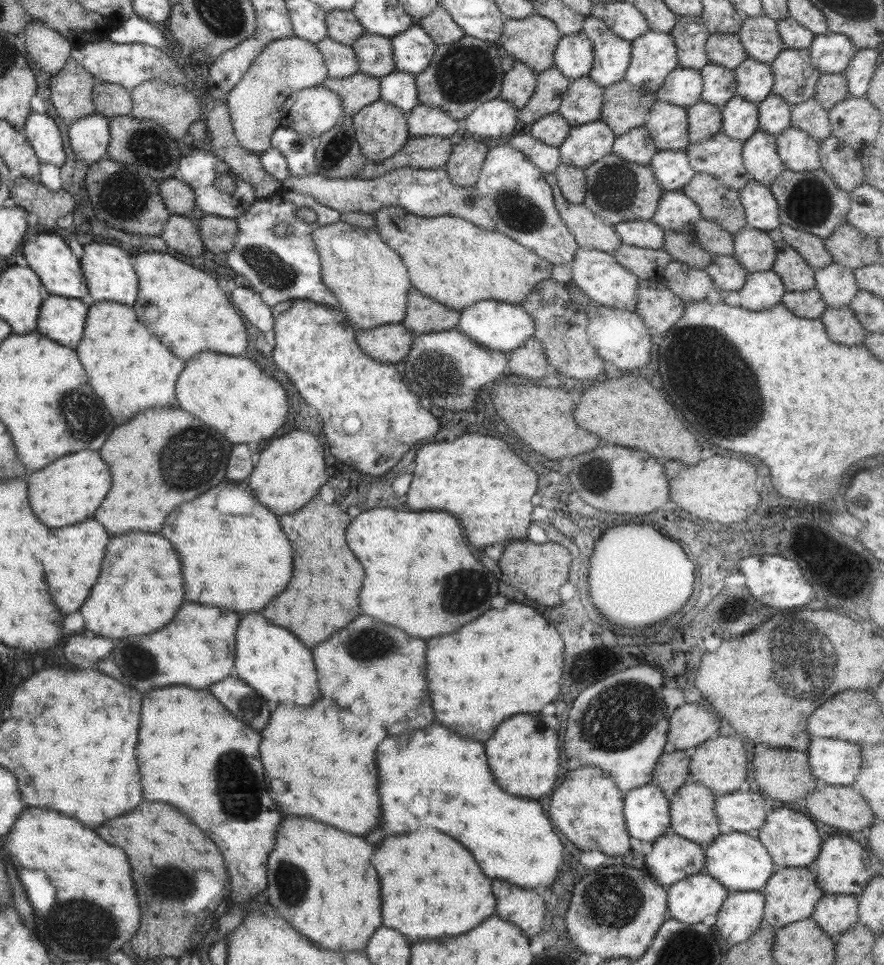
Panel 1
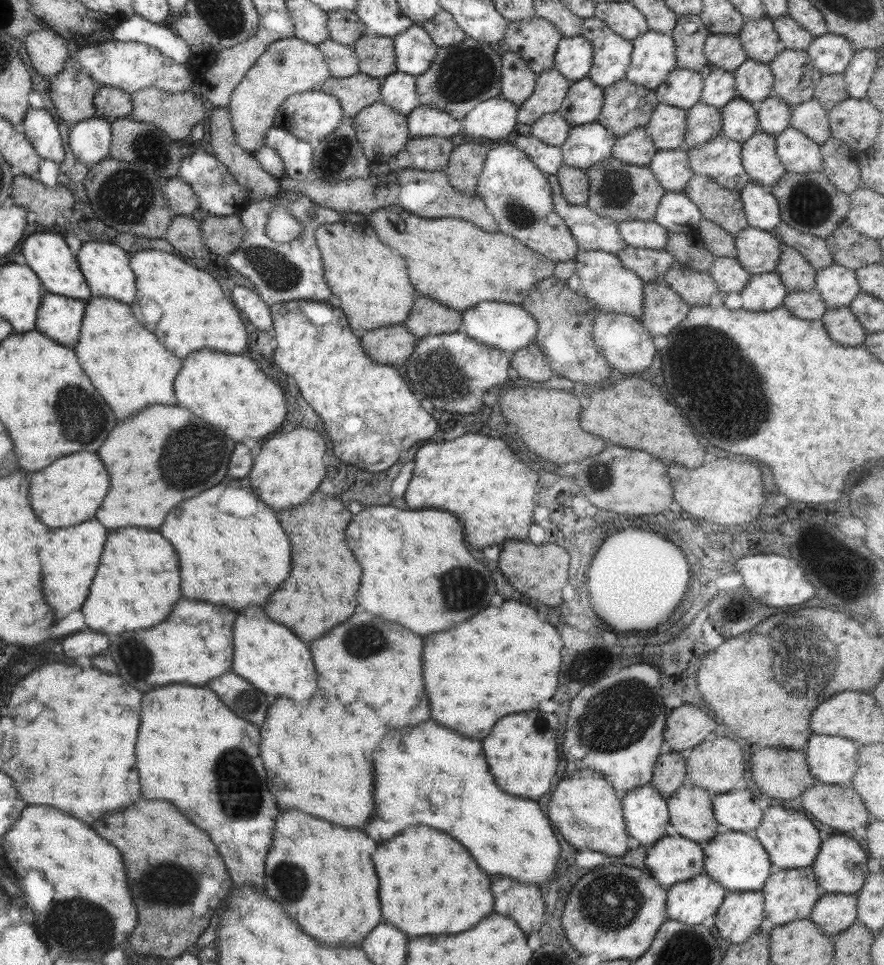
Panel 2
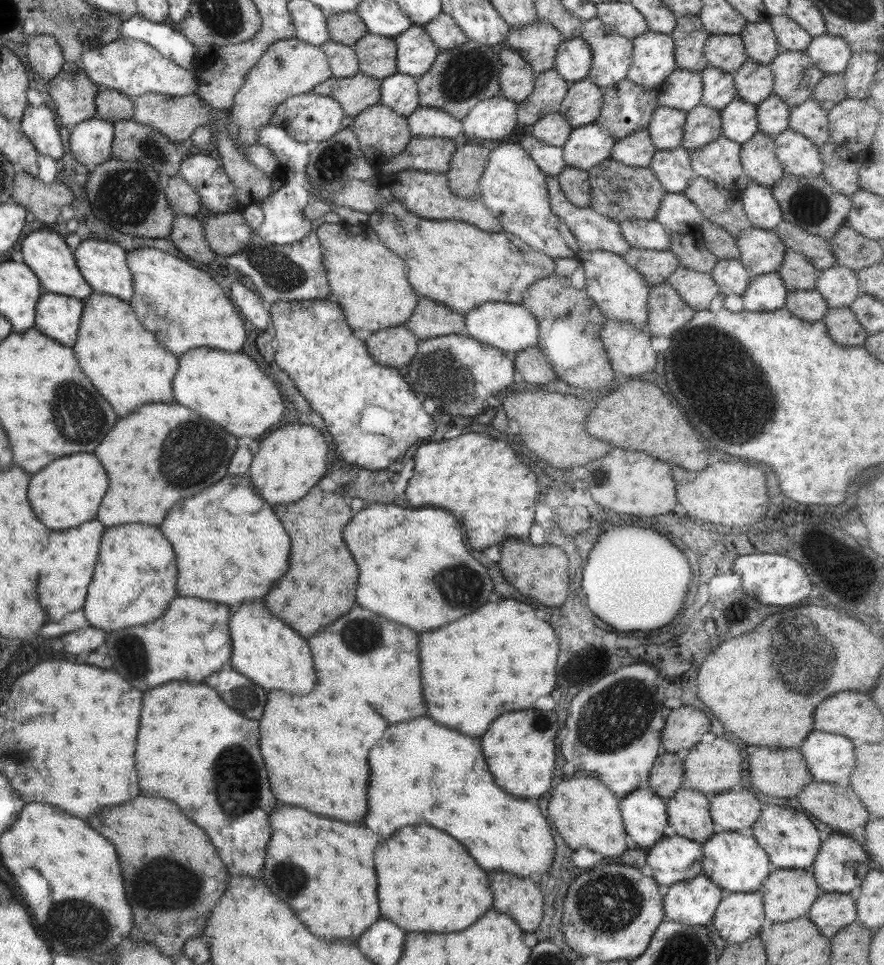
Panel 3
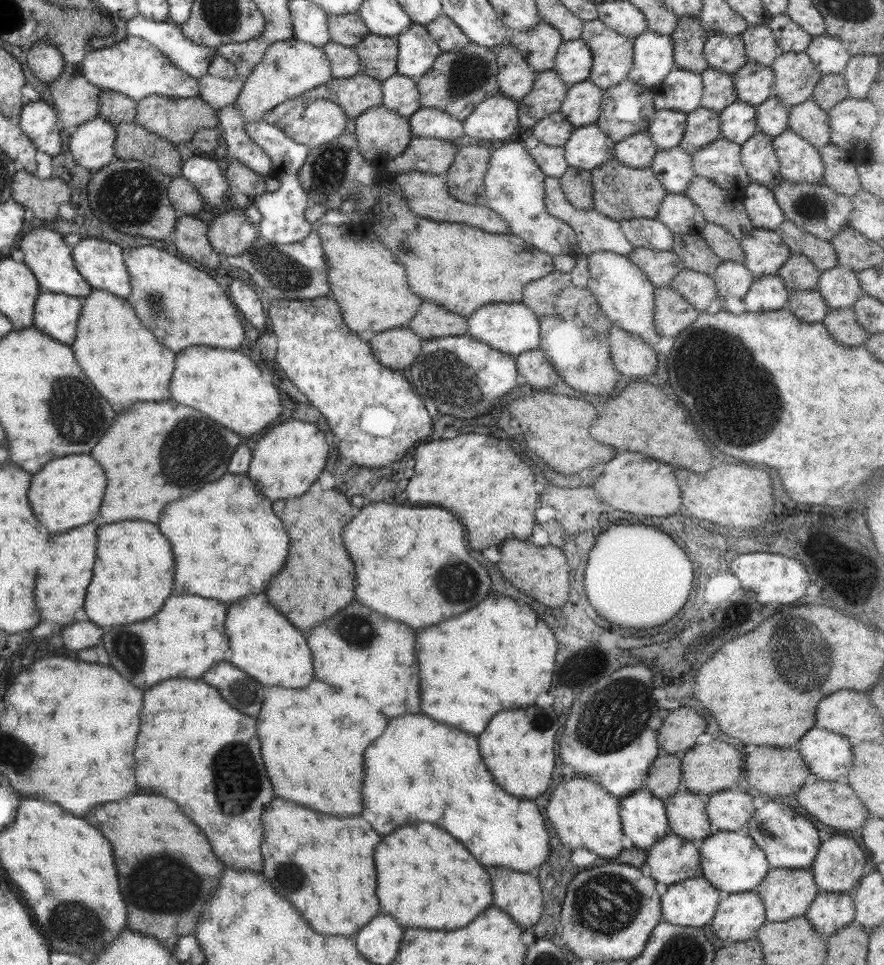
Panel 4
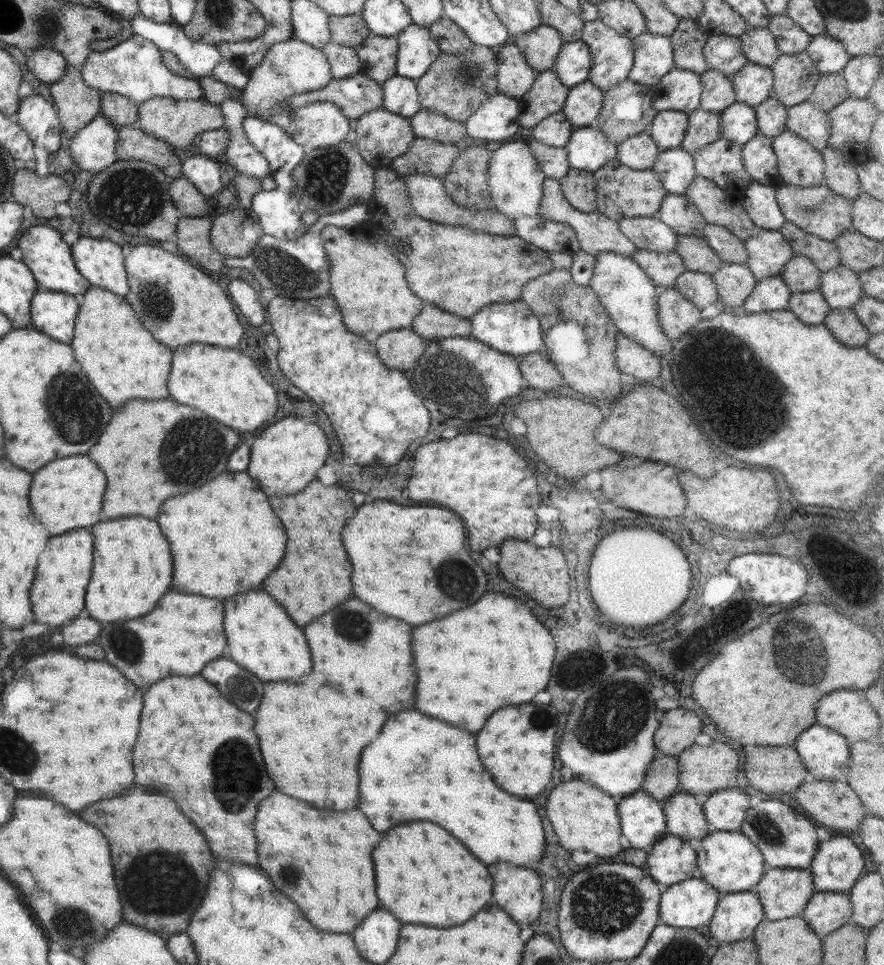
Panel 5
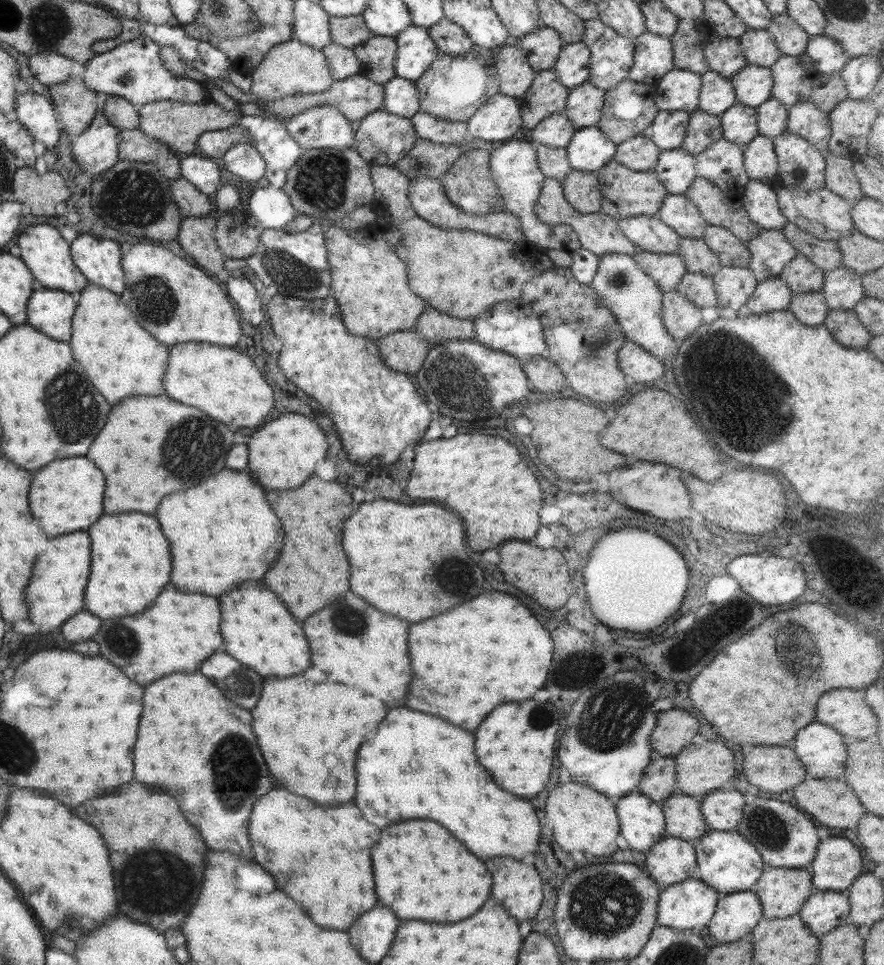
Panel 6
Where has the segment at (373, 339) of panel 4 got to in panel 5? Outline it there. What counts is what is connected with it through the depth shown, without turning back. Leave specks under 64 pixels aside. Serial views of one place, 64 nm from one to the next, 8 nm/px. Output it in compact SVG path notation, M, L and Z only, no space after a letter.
M409 329L391 330L372 340L380 361L390 369L413 370L427 341Z

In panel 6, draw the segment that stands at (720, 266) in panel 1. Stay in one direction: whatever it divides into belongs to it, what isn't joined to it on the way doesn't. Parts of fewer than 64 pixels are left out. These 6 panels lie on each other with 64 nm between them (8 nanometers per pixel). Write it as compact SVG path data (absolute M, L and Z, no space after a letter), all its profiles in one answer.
M722 266L711 277L718 308L739 310L747 303L759 282L748 268Z

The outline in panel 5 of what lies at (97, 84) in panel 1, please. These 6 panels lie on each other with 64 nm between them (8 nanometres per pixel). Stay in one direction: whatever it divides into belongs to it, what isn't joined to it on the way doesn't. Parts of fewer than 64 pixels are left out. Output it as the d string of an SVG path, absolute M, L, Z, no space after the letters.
M101 92L100 113L116 128L134 126L138 120L138 104L113 92Z

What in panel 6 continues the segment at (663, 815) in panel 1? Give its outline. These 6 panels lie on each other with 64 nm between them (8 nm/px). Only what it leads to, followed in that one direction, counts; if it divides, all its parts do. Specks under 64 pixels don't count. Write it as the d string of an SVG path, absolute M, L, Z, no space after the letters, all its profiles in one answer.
M629 792L615 802L619 834L630 850L646 854L664 834L664 816L660 803L639 792Z

